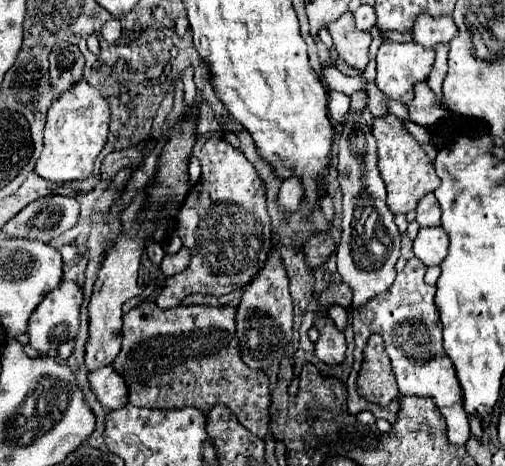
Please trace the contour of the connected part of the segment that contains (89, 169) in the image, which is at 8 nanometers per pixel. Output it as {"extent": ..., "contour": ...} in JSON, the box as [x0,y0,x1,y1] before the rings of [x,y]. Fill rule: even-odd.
{"extent":[35,79,111,183],"contour":[[[79,79],[67,93],[59,95],[47,111],[45,149],[35,165],[35,173],[55,183],[87,179],[93,173],[97,155],[107,143],[109,117],[111,109],[103,95],[85,79]]]}

